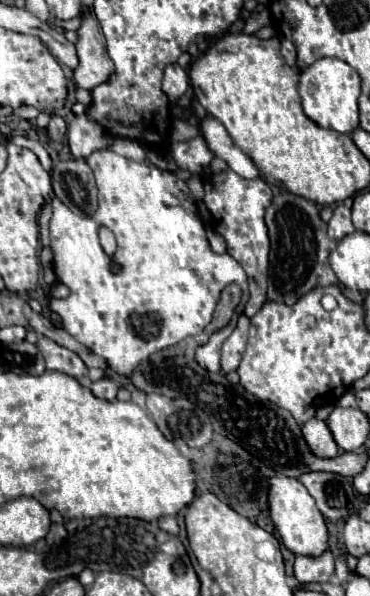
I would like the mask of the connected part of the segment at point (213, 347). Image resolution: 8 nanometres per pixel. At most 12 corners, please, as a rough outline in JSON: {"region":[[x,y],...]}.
{"region":[[227,329],[215,331],[197,349],[199,365],[219,373],[219,349]]}

